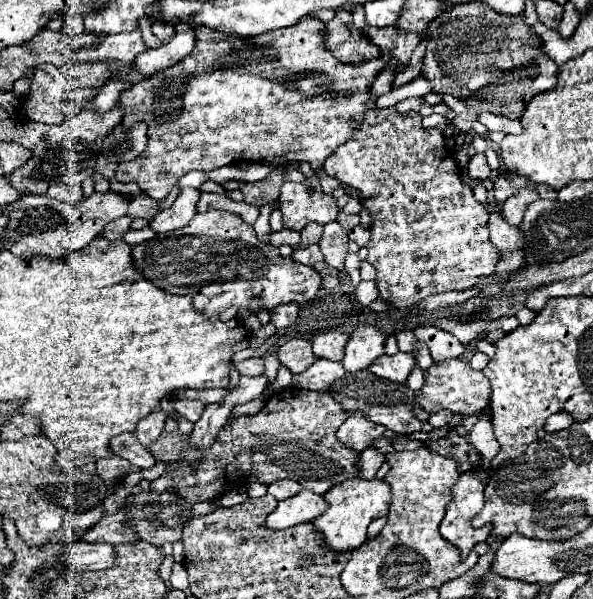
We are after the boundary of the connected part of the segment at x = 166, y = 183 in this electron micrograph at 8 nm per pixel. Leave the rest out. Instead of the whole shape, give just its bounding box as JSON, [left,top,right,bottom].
[116,17,390,201]

